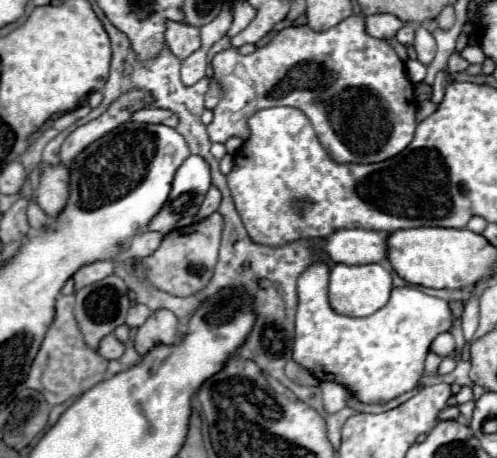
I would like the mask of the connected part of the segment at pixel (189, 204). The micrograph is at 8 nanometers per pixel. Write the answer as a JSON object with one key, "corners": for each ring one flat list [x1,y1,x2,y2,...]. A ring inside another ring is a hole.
{"corners":[[197,154,189,156,175,174,167,204,149,222,145,230,169,234,175,228,177,220,181,220,183,216,195,216,199,212,199,206,209,188,211,188,211,168,207,160]]}

